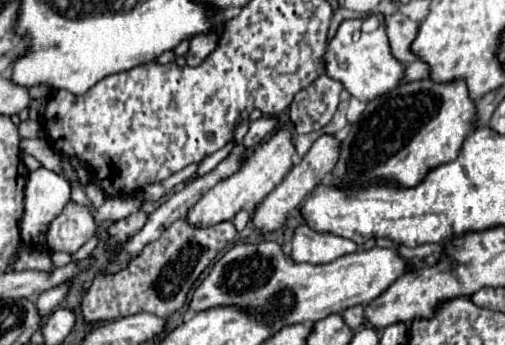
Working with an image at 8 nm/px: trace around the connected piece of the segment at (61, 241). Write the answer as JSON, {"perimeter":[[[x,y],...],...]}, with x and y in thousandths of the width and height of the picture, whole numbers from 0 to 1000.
{"perimeter":[[[137,586],[129,609],[101,643],[93,701],[105,730],[149,736],[188,678],[188,638],[176,603]]]}

